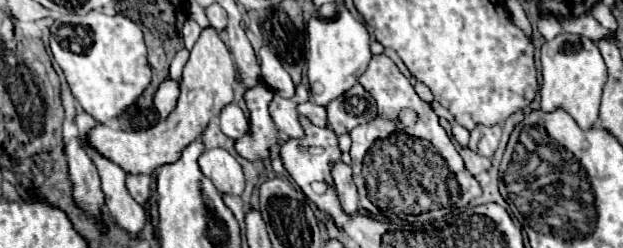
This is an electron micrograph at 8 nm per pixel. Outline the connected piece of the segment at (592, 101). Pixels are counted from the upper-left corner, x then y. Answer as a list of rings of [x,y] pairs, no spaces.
[[[561,33],[553,41],[545,41],[541,47],[541,109],[553,111],[563,107],[579,127],[587,129],[597,125],[599,121],[599,101],[603,95],[603,87],[607,83],[607,67],[601,57],[597,43],[583,35]]]

